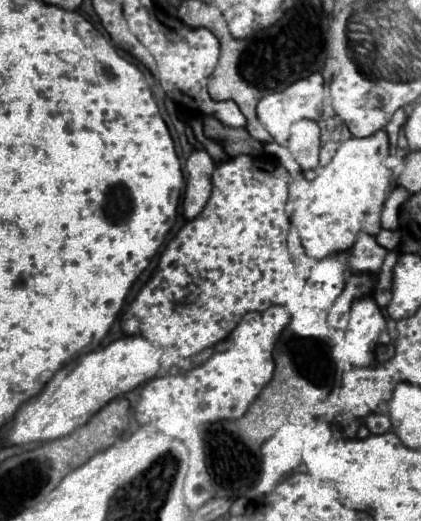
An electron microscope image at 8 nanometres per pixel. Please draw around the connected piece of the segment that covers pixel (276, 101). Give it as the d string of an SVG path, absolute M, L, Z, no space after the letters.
M312 72L308 78L300 78L284 90L276 90L264 95L257 104L256 113L262 126L274 138L274 142L284 144L290 126L298 120L318 122L322 118L322 106L324 106L324 78L320 72Z

